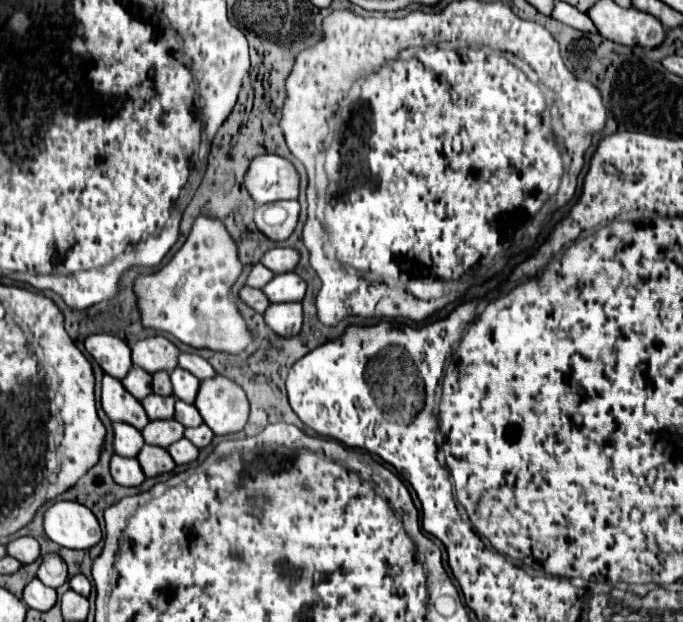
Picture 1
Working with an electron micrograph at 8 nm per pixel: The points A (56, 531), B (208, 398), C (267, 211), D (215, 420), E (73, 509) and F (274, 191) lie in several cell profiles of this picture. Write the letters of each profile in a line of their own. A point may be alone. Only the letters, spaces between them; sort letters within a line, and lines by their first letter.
A E
B D
C
F

